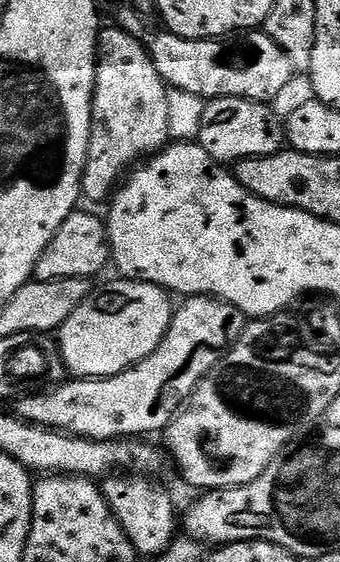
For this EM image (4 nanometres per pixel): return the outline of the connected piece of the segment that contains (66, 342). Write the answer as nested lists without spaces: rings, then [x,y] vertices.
[[[117,278],[114,284],[109,284],[101,293],[91,294],[63,322],[63,326],[56,333],[57,347],[61,349],[61,357],[66,369],[74,377],[100,380],[102,376],[118,376],[128,368],[134,368],[141,360],[146,360],[151,353],[160,346],[167,330],[173,321],[175,304],[172,304],[170,293],[154,284],[144,284],[141,280],[126,280]]]

